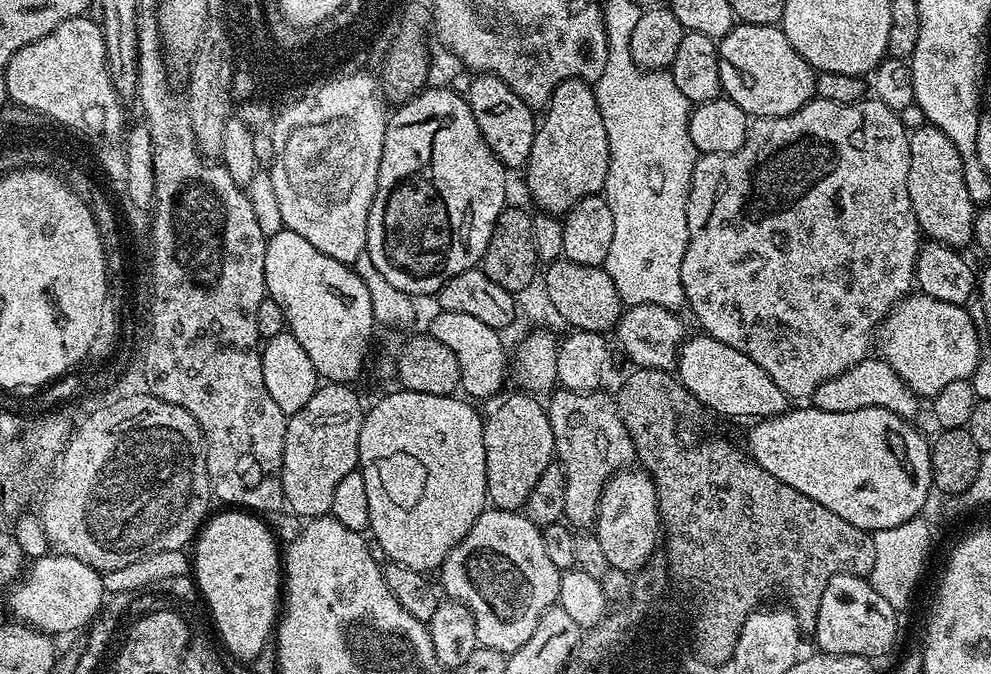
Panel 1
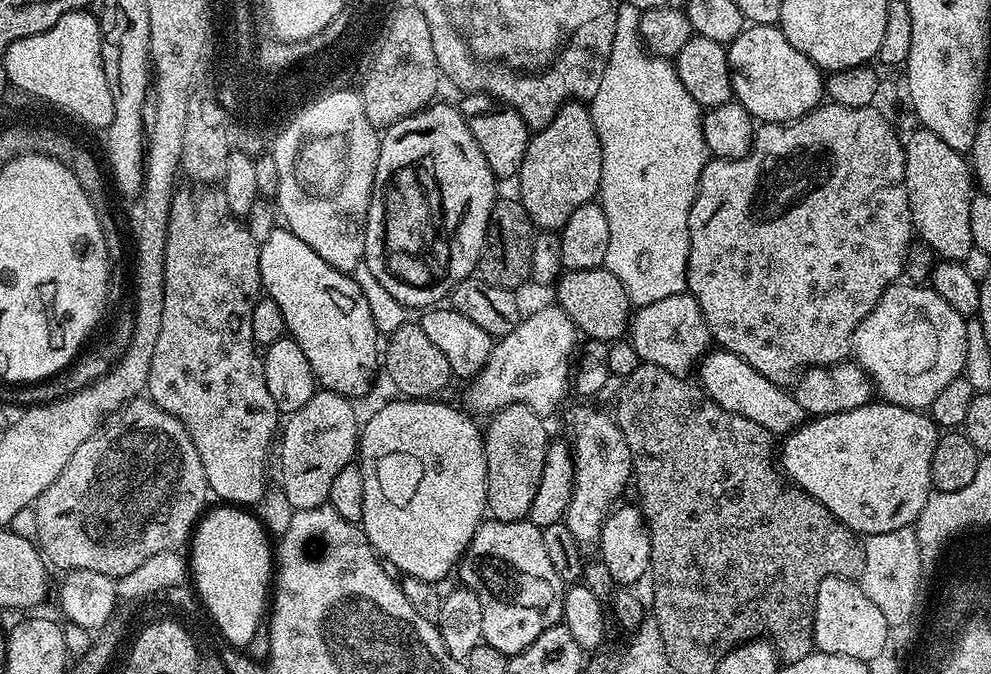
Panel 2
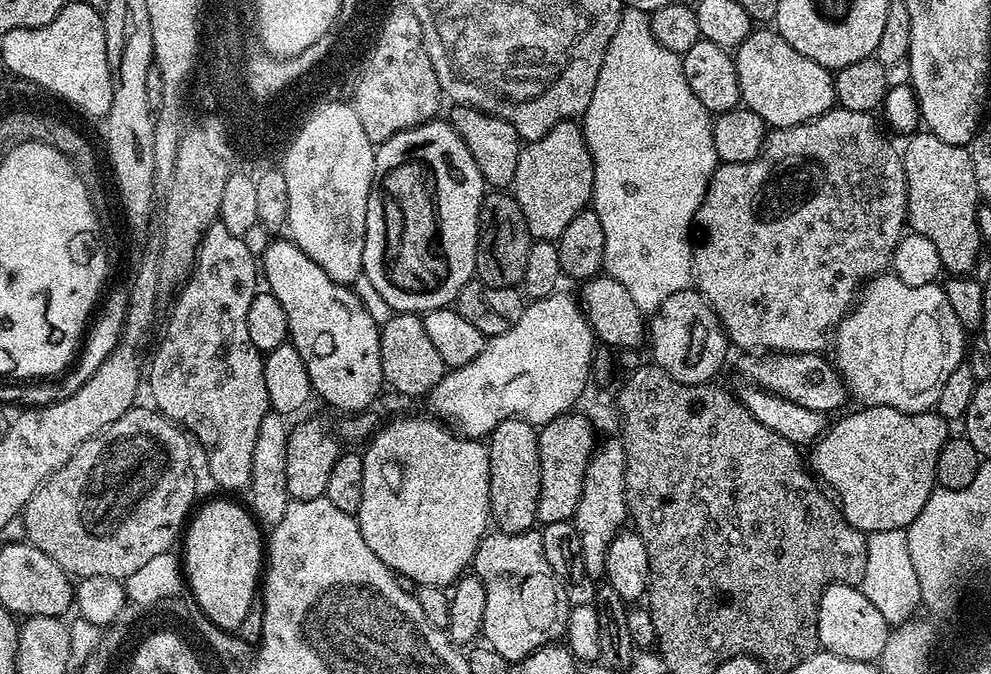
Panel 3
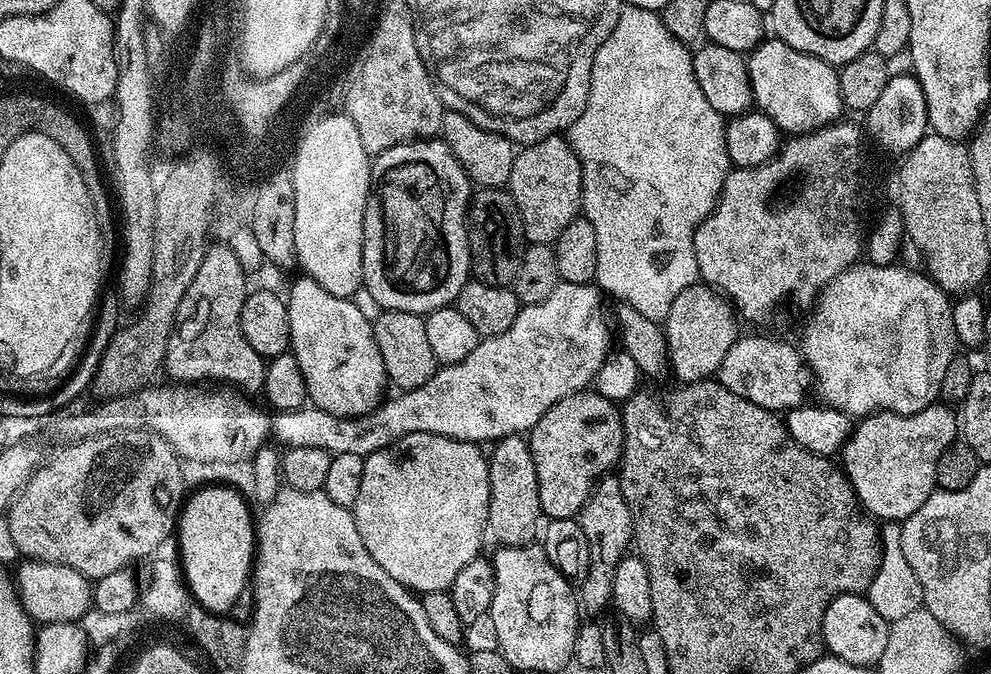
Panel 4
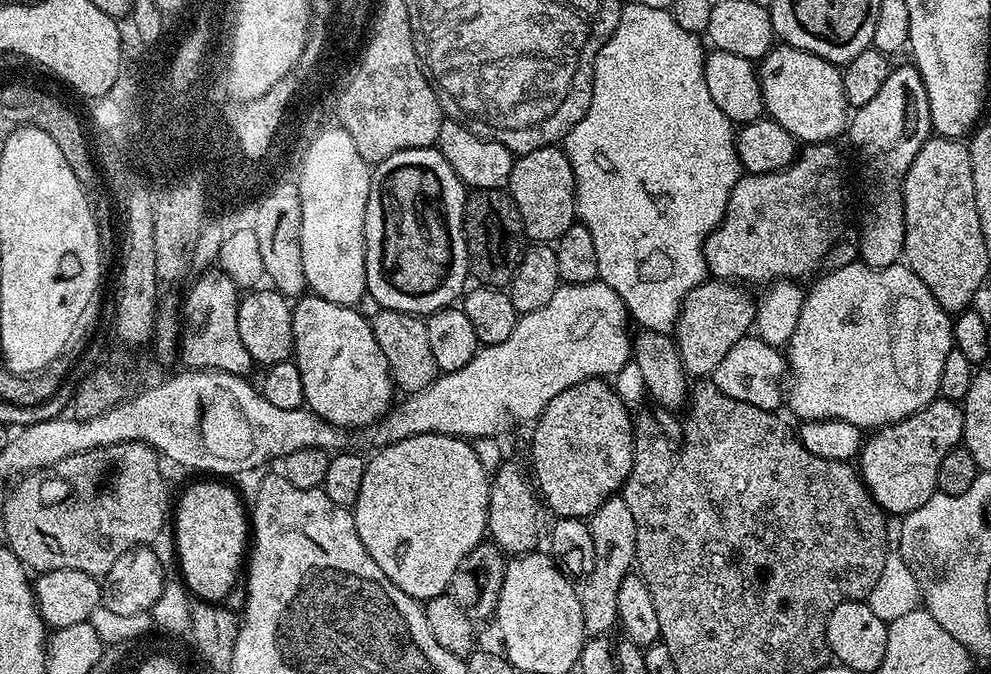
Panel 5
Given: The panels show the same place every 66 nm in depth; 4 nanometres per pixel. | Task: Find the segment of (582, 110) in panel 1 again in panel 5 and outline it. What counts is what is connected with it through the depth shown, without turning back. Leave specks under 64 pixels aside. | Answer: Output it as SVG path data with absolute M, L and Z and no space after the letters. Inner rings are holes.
M549 146L517 155L512 161L506 191L512 197L514 206L518 206L518 214L524 227L524 234L529 241L554 242L566 230L570 230L572 224L577 223L574 170L570 166L568 156L564 153L563 147Z

